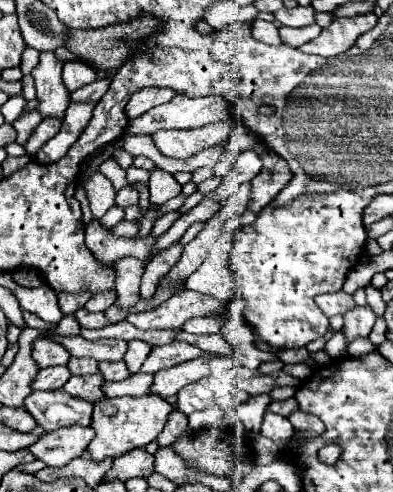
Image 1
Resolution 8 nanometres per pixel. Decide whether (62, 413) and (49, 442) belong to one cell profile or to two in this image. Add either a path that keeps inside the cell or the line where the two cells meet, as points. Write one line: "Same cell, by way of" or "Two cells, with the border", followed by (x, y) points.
Two cells, with the border (42, 431), (51, 432), (57, 430), (58, 428), (74, 427), (75, 425), (89, 427)

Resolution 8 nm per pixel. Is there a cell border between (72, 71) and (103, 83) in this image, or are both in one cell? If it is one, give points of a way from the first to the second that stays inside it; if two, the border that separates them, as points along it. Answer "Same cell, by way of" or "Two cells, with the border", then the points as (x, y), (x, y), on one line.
Two cells, with the border (69, 94), (84, 88), (84, 86), (88, 86), (88, 84), (92, 84), (92, 82), (98, 80), (100, 75)

